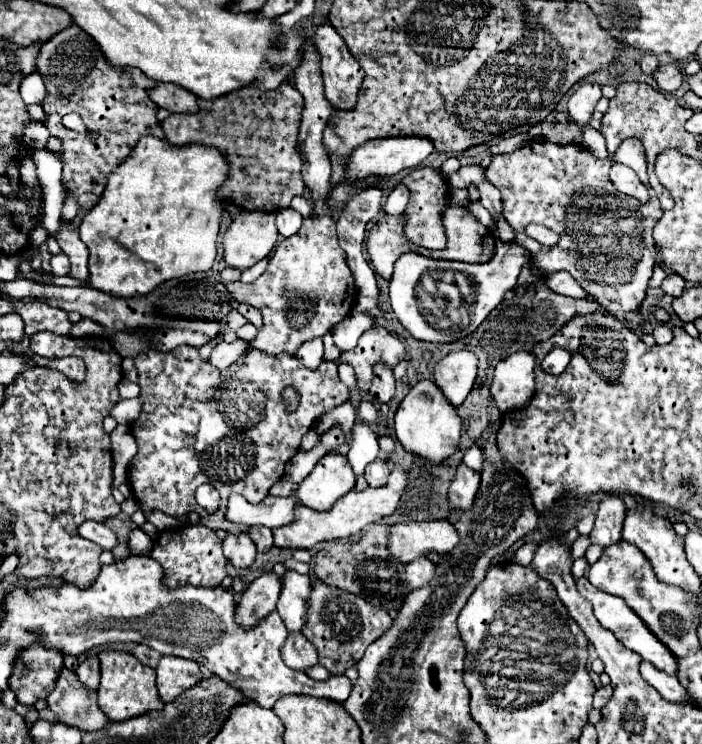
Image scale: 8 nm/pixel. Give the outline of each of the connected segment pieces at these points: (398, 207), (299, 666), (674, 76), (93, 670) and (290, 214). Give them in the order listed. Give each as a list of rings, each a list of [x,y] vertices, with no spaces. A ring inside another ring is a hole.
[[[396,186],[394,190],[392,190],[392,194],[388,196],[388,200],[386,200],[386,206],[382,208],[386,214],[390,214],[390,216],[400,216],[404,210],[406,210],[406,204],[408,204],[408,188],[406,186]]]
[[[290,632],[284,640],[282,648],[282,660],[292,670],[306,670],[314,664],[318,664],[318,654],[312,642],[308,642],[300,632]]]
[[[674,64],[658,66],[658,70],[652,74],[652,78],[660,86],[660,90],[664,90],[664,92],[676,92],[682,84],[682,74]]]
[[[88,656],[78,668],[76,676],[86,690],[98,690],[100,684],[100,662],[96,656]]]
[[[284,208],[276,214],[276,226],[278,226],[278,232],[284,236],[284,238],[290,238],[294,236],[300,226],[302,226],[302,216],[292,210],[292,208]]]

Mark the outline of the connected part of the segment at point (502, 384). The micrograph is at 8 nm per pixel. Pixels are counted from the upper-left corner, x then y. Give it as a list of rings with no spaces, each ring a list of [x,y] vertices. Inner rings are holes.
[[[516,352],[496,366],[492,382],[492,398],[500,412],[526,406],[534,396],[536,358],[530,352]]]

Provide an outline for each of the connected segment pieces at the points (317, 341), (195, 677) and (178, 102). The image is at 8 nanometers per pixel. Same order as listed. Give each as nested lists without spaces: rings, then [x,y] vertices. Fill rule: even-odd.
[[[312,338],[304,342],[296,352],[296,358],[310,370],[316,370],[316,366],[322,362],[322,338]]]
[[[162,656],[160,664],[156,666],[156,674],[162,702],[172,702],[176,696],[180,696],[182,692],[186,692],[202,680],[200,666],[196,662],[172,656]]]
[[[160,84],[156,90],[148,90],[148,94],[156,106],[166,108],[172,114],[194,114],[200,110],[198,98],[176,84]]]

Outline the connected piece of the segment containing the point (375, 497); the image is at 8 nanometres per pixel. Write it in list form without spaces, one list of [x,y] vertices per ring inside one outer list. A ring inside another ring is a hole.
[[[394,466],[386,486],[382,486],[382,488],[366,488],[364,492],[352,490],[346,496],[342,496],[326,512],[316,512],[316,510],[310,510],[310,508],[298,504],[296,506],[296,522],[274,530],[274,546],[276,548],[290,548],[290,550],[298,550],[298,548],[306,548],[308,550],[308,548],[312,548],[318,542],[356,536],[368,524],[374,524],[374,522],[382,520],[384,516],[390,516],[390,514],[396,512],[398,500],[400,500],[400,496],[406,490],[406,480],[408,480],[408,472],[402,466]]]

